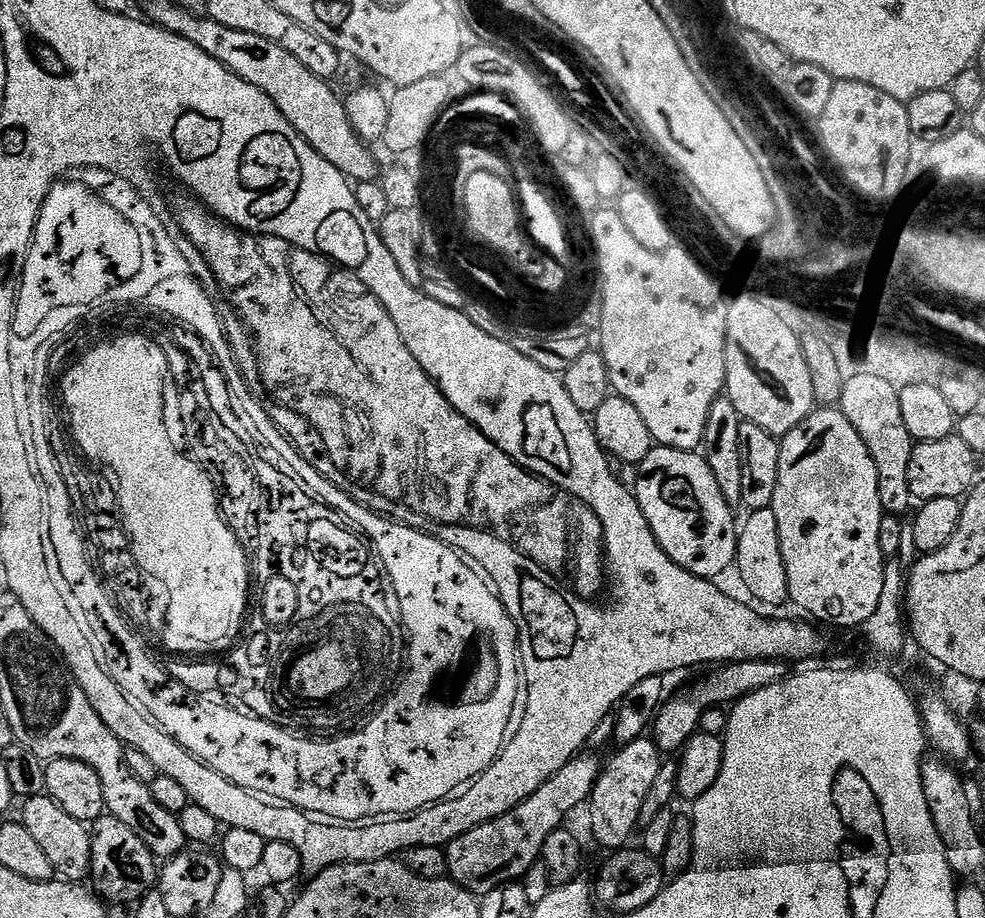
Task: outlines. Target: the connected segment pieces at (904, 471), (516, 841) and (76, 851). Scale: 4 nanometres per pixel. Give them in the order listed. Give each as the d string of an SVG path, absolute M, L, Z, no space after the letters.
M853 371L840 390L838 407L850 422L850 426L858 430L862 442L866 442L870 458L874 458L874 466L878 469L878 498L885 513L903 517L904 511L908 507L911 509L914 504L910 490L910 454L914 441L902 419L897 385L886 382L886 378L874 378L874 374Z
M577 755L558 774L554 774L530 798L514 806L506 814L466 830L446 846L448 876L468 892L483 894L500 884L519 881L541 859L546 838L559 829L564 819L591 797L592 787L600 776L602 760L596 756Z
M48 794L30 796L23 801L24 813L18 816L19 823L30 830L30 835L38 846L50 858L56 876L68 882L84 882L89 879L92 866L92 834L85 821L71 817L59 799Z

